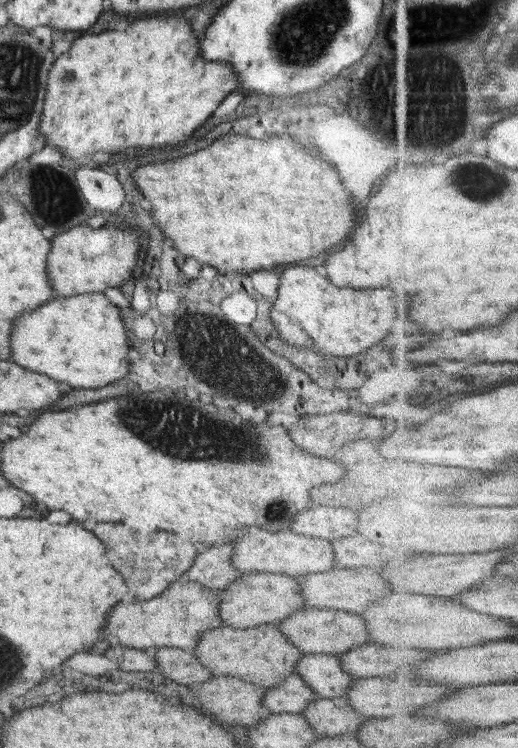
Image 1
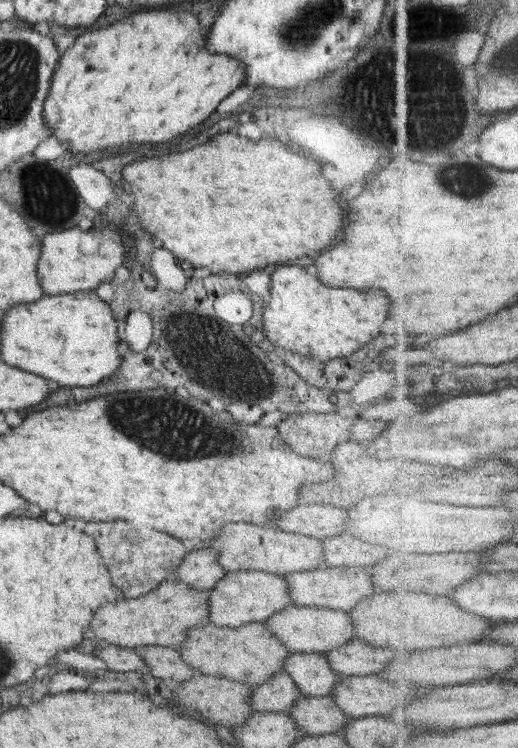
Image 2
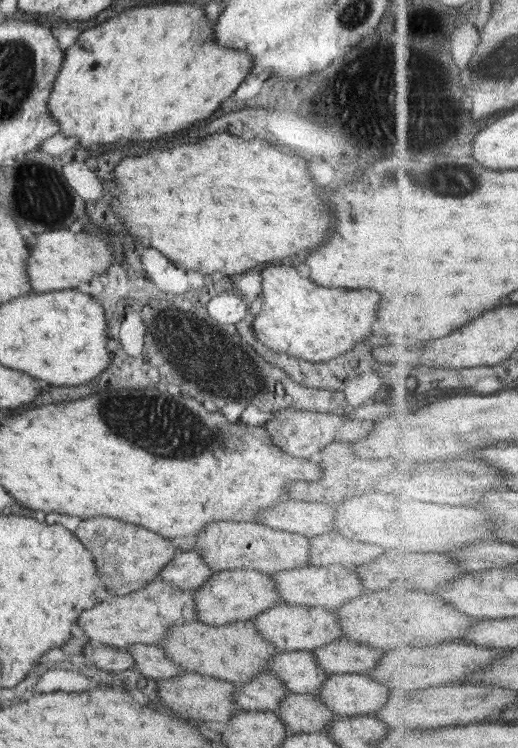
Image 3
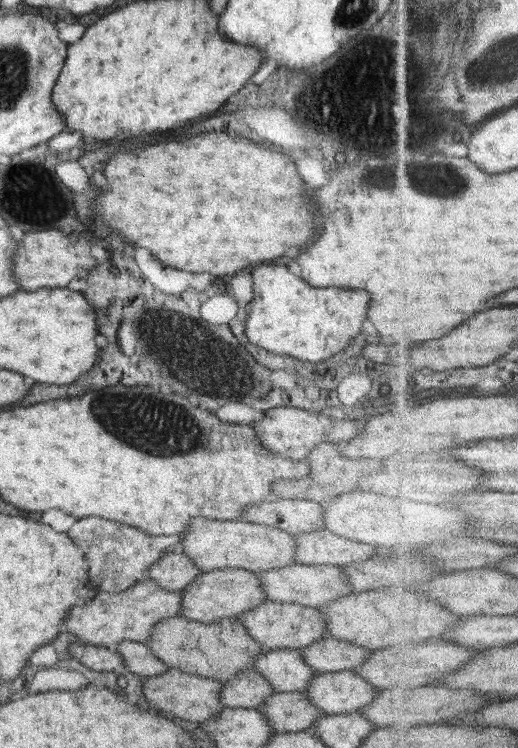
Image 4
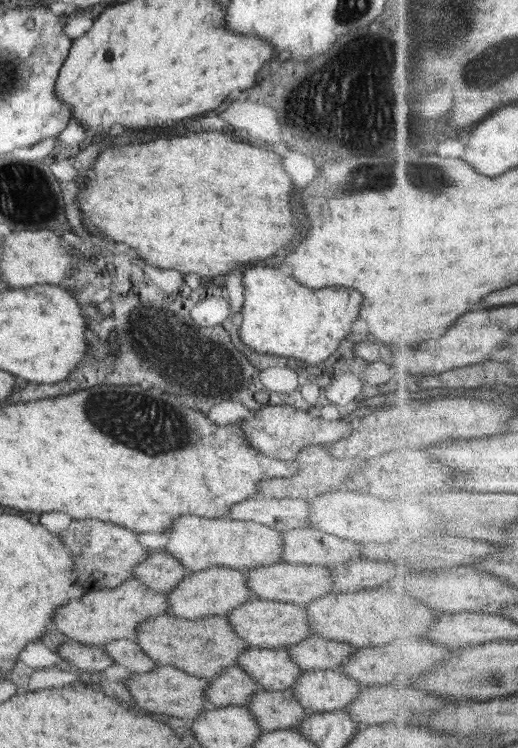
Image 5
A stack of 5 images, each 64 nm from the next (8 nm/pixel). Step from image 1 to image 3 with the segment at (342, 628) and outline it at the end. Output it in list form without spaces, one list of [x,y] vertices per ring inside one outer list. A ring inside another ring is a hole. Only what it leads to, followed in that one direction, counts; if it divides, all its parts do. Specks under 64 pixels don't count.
[[[280,602],[256,615],[252,618],[252,621],[254,628],[258,630],[258,634],[264,640],[268,640],[278,650],[278,653],[299,650],[312,651],[316,647],[328,645],[330,641],[344,636],[342,630],[340,630],[338,616],[332,610],[326,608]]]

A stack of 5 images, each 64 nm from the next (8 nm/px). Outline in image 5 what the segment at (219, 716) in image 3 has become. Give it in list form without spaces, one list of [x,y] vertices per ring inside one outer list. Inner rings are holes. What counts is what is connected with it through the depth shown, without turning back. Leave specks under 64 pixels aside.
[[[156,665],[154,669],[143,673],[131,672],[126,682],[132,702],[140,711],[145,711],[155,717],[177,716],[193,720],[200,715],[200,711],[206,711],[212,707],[211,703],[204,701],[203,698],[206,685],[208,685],[206,679],[186,674],[170,665]]]

